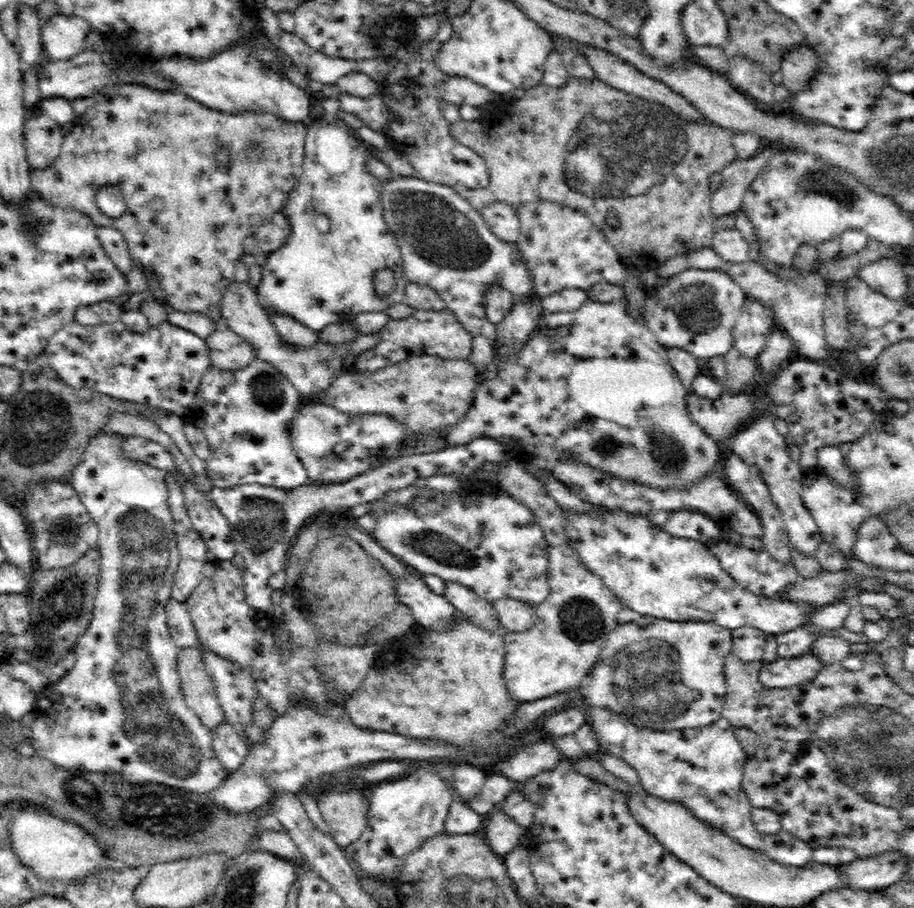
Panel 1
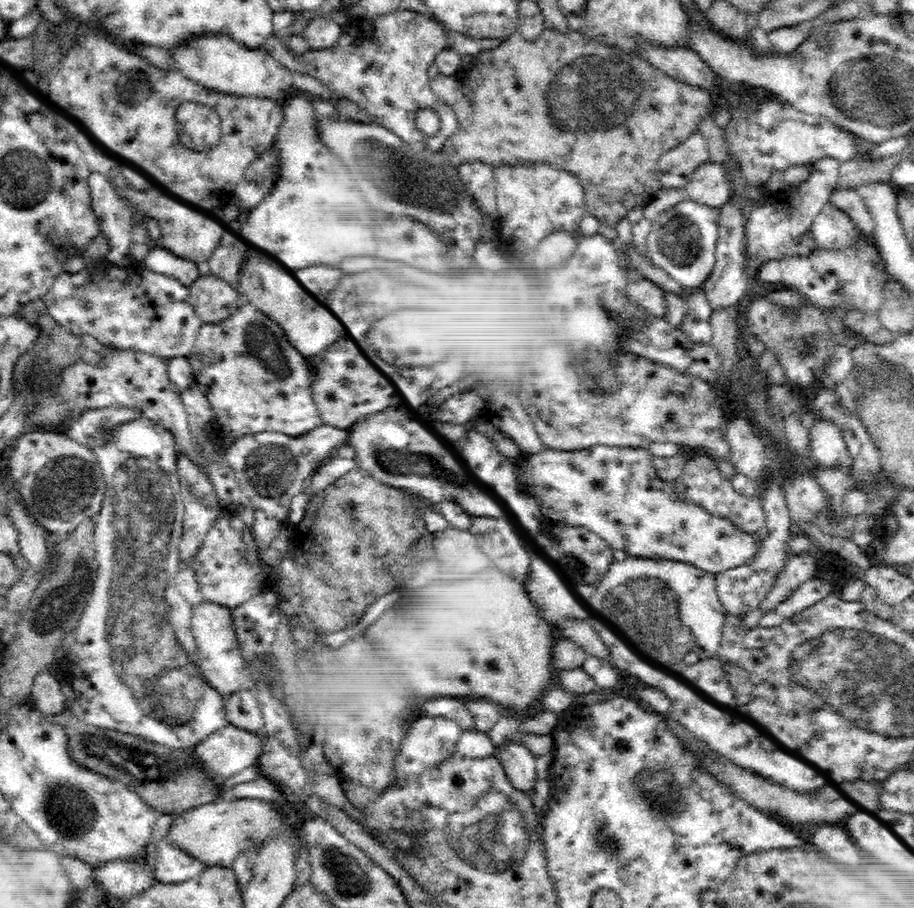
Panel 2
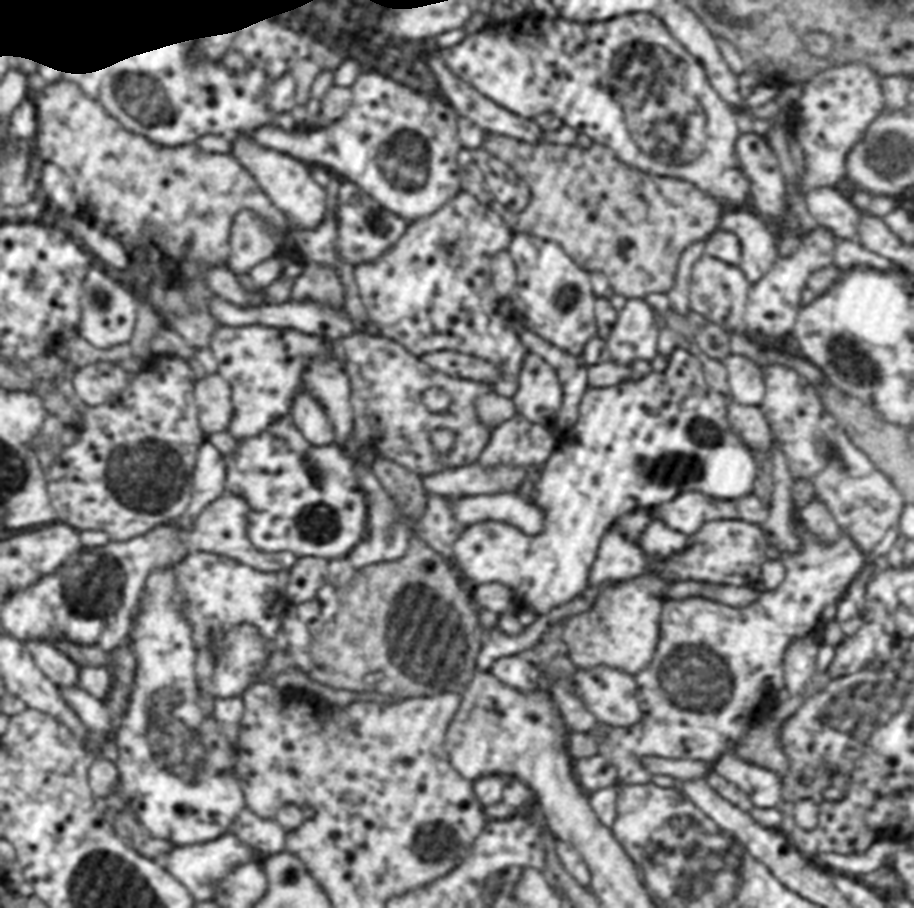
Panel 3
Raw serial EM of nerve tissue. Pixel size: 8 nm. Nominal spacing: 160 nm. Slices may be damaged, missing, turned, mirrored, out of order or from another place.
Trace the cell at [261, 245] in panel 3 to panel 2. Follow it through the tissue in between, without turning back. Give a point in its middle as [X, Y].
[200, 127]

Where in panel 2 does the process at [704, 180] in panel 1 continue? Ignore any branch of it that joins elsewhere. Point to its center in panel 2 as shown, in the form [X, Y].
[609, 117]

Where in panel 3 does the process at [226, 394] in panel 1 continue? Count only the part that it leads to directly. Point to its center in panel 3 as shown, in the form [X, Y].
[304, 499]

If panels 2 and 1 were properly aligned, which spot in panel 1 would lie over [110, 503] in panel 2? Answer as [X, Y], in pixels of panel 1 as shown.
[108, 549]

